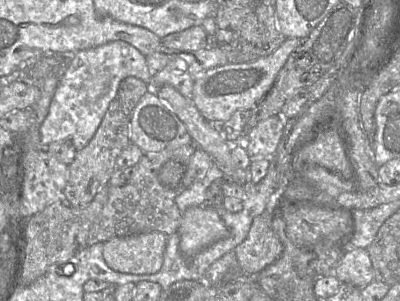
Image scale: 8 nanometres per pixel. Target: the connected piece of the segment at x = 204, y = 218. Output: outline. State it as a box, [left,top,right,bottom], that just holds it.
[177,205,229,258]

